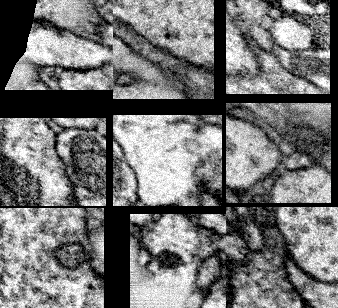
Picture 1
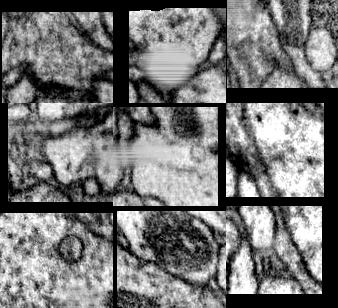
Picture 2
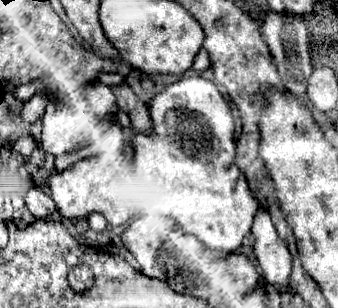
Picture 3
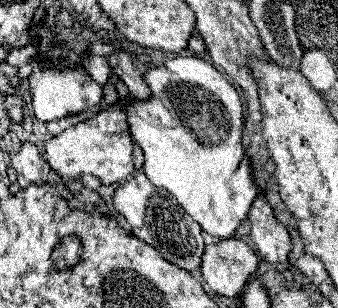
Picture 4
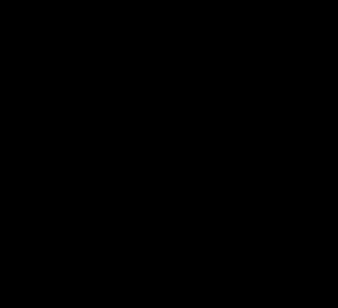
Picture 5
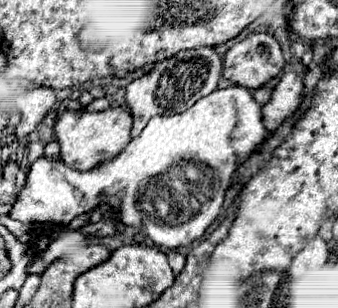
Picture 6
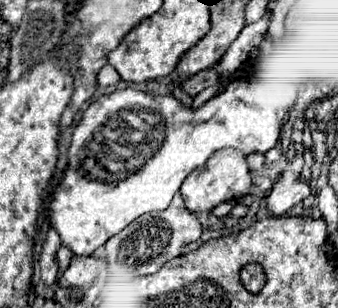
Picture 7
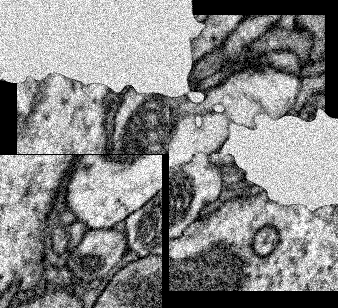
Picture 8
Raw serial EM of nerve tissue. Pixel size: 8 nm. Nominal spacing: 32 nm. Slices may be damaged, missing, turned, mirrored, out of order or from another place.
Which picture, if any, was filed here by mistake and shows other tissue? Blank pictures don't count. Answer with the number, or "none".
none

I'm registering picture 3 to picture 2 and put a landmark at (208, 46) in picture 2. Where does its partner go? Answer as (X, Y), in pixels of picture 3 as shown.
(192, 52)

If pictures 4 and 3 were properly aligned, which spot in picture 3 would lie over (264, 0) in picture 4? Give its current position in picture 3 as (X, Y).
(274, 16)

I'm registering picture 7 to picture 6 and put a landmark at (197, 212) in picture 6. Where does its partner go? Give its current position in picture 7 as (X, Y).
(94, 133)

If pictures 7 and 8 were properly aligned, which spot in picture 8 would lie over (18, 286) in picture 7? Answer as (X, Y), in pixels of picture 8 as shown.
(28, 256)

